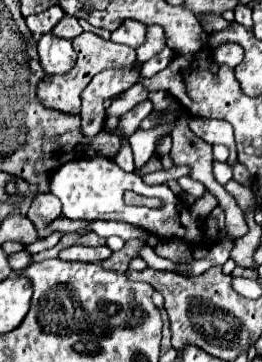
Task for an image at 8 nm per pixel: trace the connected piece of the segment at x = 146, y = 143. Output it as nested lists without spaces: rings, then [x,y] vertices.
[[[177,120],[169,124],[155,126],[149,130],[138,129],[129,137],[135,169],[140,169],[154,155],[157,138],[163,134],[170,134],[176,123]]]

